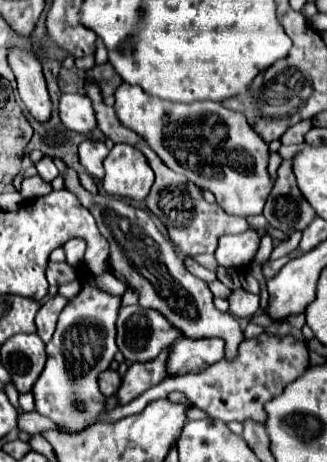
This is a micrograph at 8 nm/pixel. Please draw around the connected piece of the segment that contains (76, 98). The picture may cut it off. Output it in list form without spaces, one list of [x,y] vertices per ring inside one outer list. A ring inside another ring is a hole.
[[[62,93],[60,105],[58,105],[58,115],[60,115],[62,123],[76,133],[88,133],[90,129],[96,127],[96,115],[94,115],[92,103],[86,95]]]

